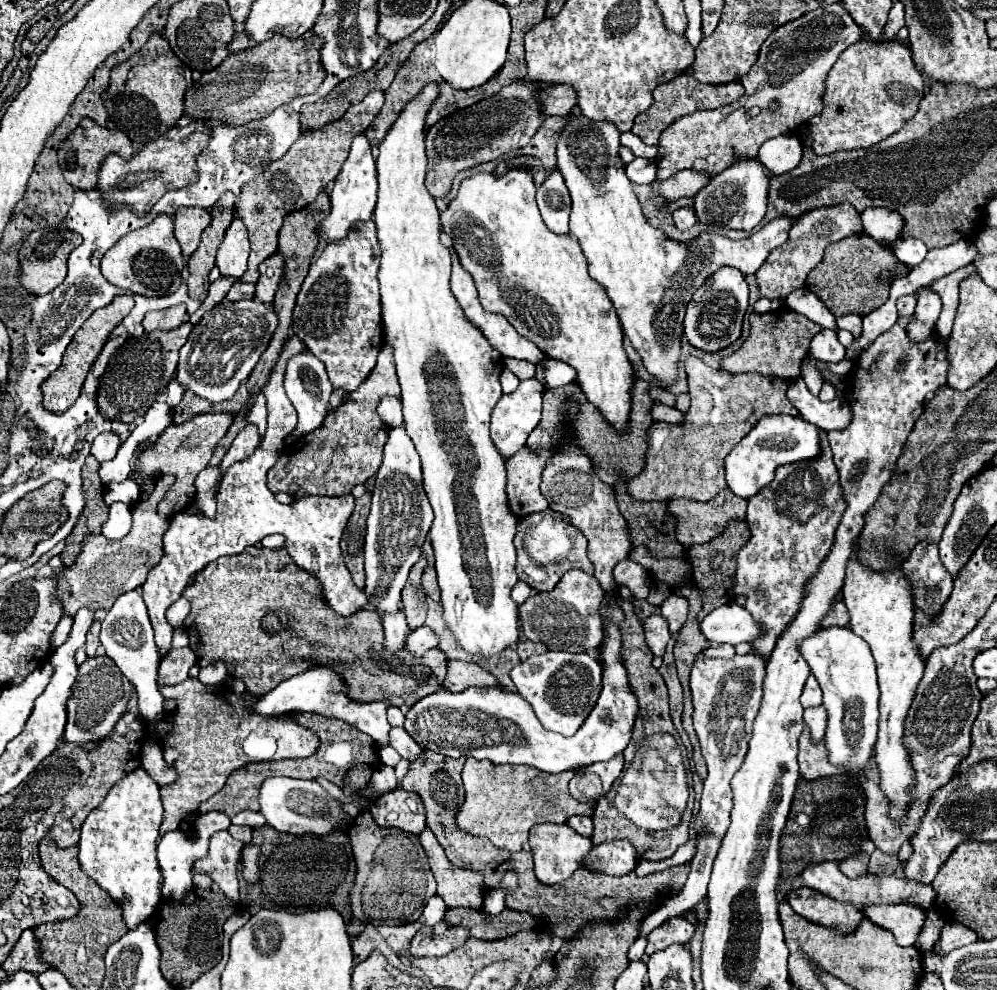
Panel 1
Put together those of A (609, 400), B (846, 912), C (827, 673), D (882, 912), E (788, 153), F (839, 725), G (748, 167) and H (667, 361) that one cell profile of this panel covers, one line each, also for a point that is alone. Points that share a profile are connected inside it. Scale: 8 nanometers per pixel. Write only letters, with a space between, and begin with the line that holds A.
A
B
C F
D
E
G
H

